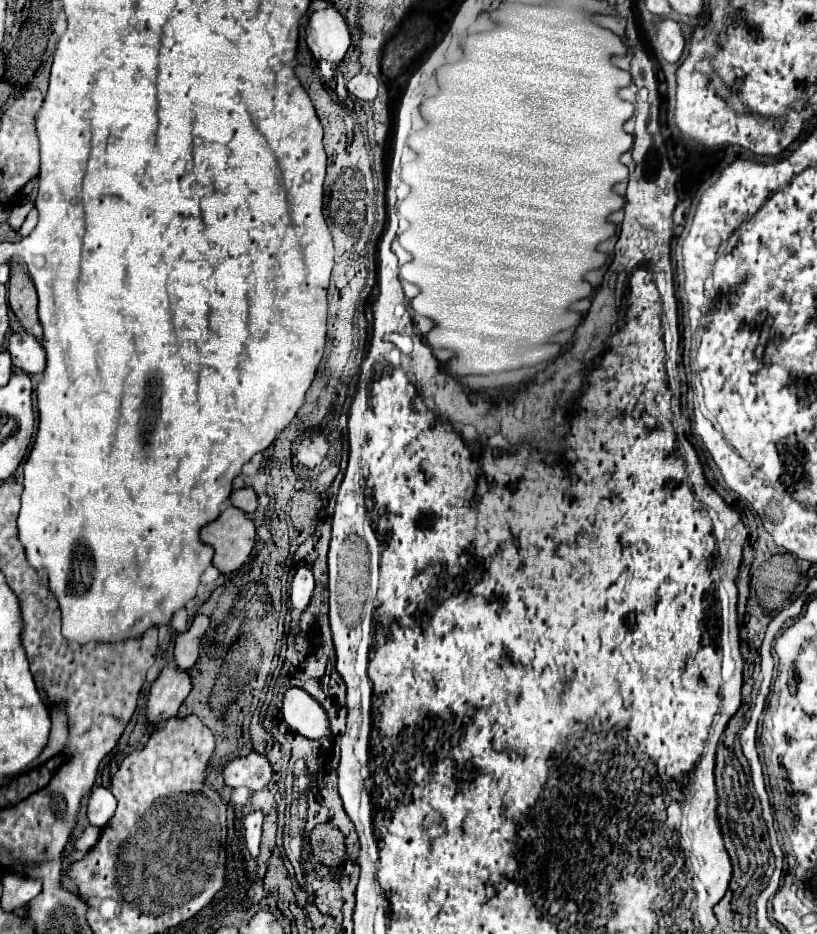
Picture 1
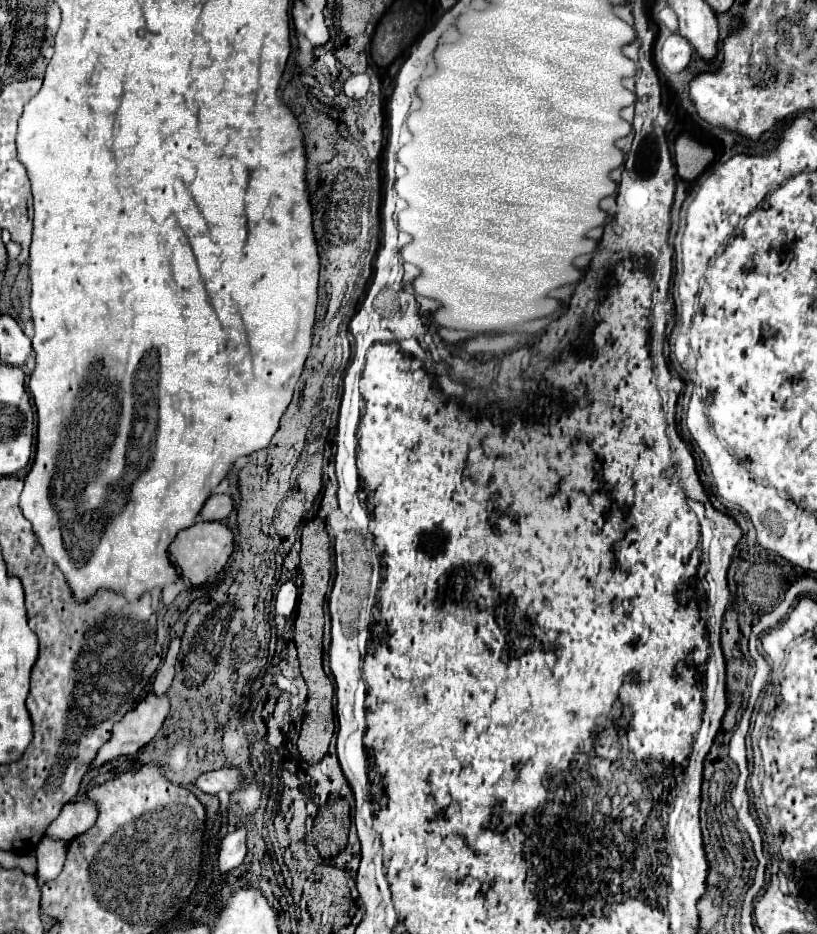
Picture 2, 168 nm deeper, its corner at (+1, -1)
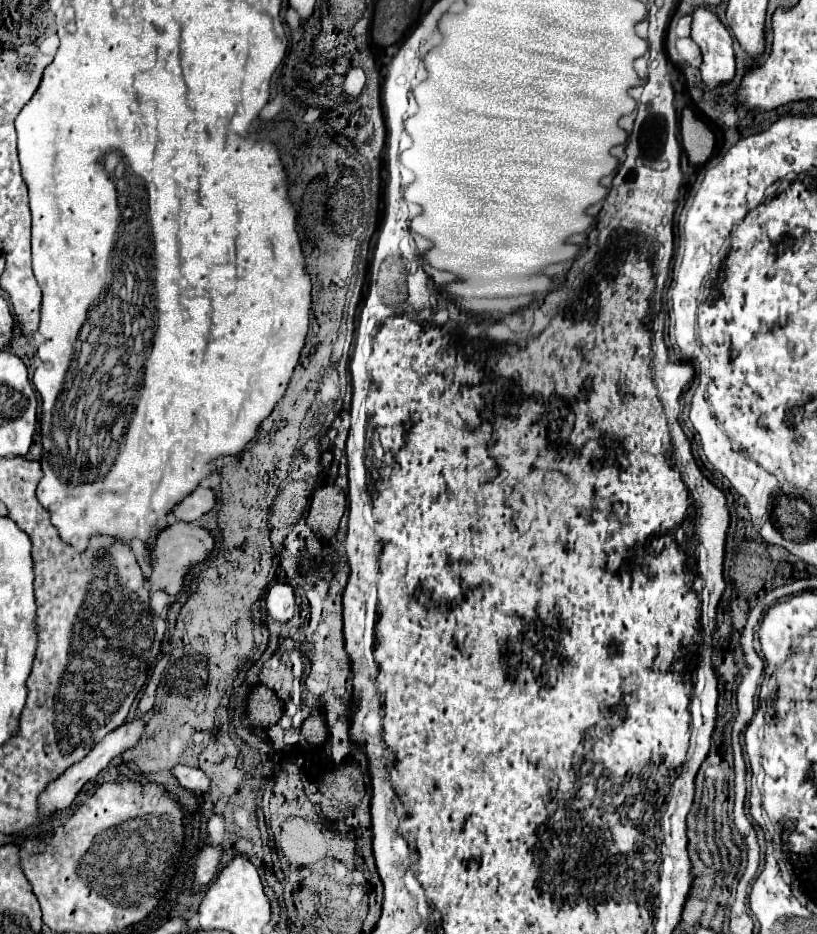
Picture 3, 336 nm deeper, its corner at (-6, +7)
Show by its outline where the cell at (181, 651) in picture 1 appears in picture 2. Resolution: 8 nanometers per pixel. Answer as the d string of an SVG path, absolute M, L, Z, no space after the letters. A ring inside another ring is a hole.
M174 637L172 643L170 643L170 649L164 657L164 663L160 665L160 669L156 671L156 677L154 677L154 683L152 683L152 693L154 695L164 695L166 689L170 687L172 679L174 679L174 665L176 665L176 657L178 657L178 651L180 651L180 639Z

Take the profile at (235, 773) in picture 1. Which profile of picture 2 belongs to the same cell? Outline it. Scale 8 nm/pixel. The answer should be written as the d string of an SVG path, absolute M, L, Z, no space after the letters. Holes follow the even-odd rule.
M222 767L218 771L210 771L210 773L204 773L200 775L194 785L204 791L204 793L210 793L210 795L218 795L222 791L234 791L238 783L242 783L244 777L240 775L238 769L234 767Z

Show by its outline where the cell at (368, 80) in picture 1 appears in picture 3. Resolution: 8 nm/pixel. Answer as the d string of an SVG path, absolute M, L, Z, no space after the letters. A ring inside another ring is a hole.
M351 69L345 77L345 83L343 83L343 89L349 95L349 99L357 99L359 93L363 91L363 87L365 87L365 71L363 69Z

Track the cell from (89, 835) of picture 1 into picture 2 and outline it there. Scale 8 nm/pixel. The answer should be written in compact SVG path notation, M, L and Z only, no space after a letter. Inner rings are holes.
M44 837L38 843L38 847L36 847L38 885L44 885L46 881L52 881L58 877L58 873L62 871L62 865L64 865L66 847L68 847L68 843L60 843L60 841L54 841L50 837Z

